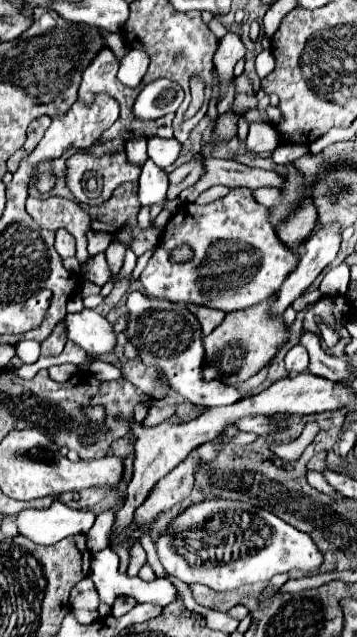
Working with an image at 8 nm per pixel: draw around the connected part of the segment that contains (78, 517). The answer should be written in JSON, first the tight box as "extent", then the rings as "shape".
{"extent":[17,499,95,545],"shape":[[[57,499],[45,511],[27,509],[17,513],[19,533],[27,535],[37,545],[53,545],[65,537],[87,533],[95,523],[95,513],[91,509],[69,509]]]}

